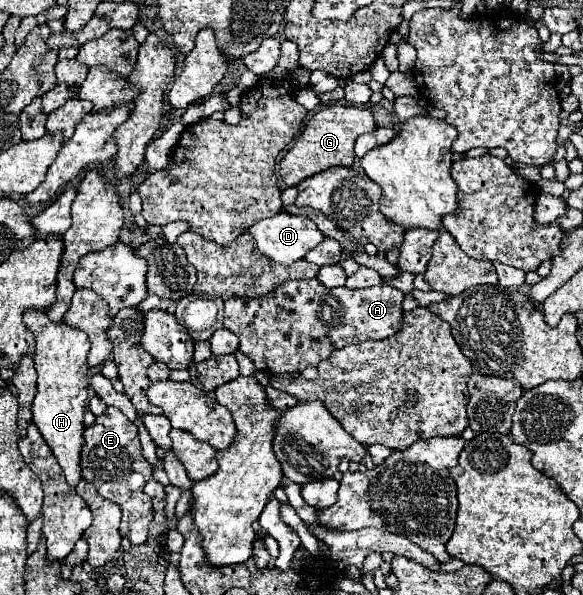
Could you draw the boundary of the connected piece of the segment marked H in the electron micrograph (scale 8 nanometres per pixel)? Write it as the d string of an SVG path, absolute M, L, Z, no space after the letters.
M28 307L24 311L24 323L36 337L36 351L32 359L38 373L38 393L32 403L32 421L36 423L56 461L60 463L66 481L76 487L80 481L80 447L84 439L82 419L90 381L90 367L86 363L90 341L84 331L74 329L64 321L50 321L46 309Z

